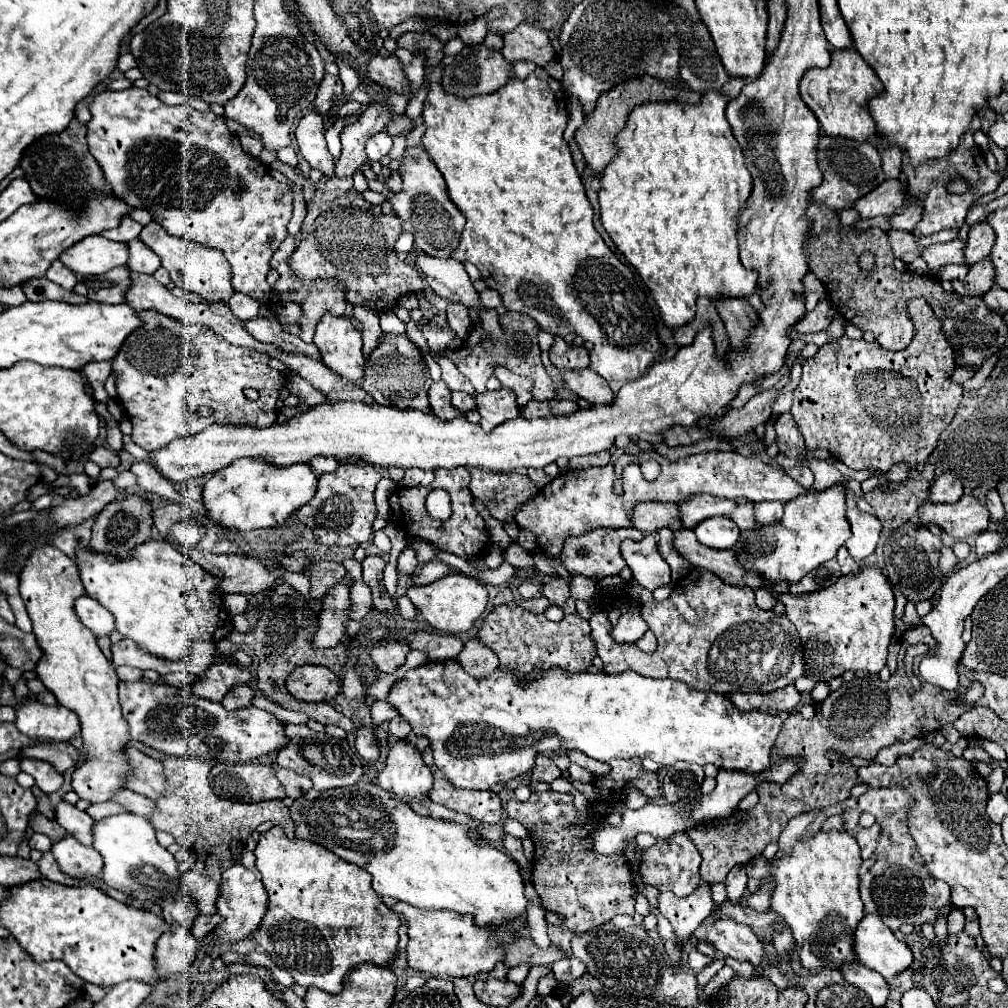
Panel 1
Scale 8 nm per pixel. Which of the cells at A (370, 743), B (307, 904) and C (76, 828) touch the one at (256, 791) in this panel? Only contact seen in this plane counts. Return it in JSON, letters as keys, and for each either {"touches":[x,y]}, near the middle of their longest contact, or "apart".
{"A":"apart","B":"apart","C":"apart"}

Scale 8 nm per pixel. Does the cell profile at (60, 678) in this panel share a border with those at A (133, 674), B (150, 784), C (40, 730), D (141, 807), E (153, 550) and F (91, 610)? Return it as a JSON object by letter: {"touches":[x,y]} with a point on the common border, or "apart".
{"A":{"touches":[116,674]},"B":{"touches":[130,765]},"C":{"touches":[73,713]},"D":{"touches":[119,791]},"E":{"touches":[80,575]},"F":{"touches":[79,618]}}

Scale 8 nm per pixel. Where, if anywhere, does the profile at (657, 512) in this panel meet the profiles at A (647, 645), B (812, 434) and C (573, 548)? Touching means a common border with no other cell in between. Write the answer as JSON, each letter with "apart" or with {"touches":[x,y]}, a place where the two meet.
{"A":"apart","B":"apart","C":{"touches":[637,529]}}

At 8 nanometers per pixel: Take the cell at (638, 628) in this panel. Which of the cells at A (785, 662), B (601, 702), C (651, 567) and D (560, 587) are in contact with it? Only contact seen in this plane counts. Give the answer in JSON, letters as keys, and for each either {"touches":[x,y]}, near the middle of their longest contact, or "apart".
{"A":{"touches":[616,641]},"B":"apart","C":"apart","D":"apart"}

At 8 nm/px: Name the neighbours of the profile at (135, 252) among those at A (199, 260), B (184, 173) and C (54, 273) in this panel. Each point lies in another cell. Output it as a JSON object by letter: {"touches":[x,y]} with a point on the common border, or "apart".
{"A":{"touches":[152,250]},"B":"apart","C":"apart"}

